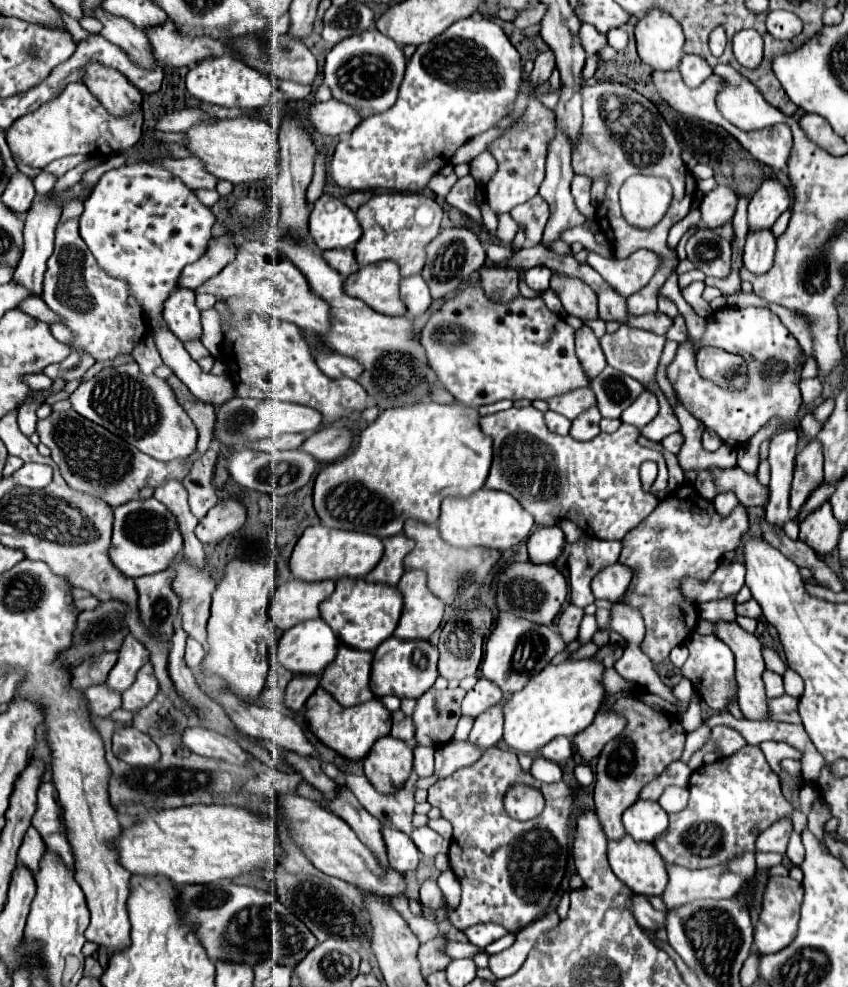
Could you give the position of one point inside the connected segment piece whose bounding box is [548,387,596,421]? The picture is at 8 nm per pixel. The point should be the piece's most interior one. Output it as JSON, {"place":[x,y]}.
{"place":[570,405]}

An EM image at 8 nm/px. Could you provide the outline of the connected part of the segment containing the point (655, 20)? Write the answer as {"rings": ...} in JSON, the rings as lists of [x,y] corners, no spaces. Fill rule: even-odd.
{"rings":[[[660,7],[648,9],[634,25],[640,59],[660,71],[676,69],[684,57],[684,33],[680,23]]]}

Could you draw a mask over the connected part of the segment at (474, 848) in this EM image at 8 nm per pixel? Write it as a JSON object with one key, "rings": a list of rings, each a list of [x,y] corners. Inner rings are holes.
{"rings":[[[490,747],[474,765],[436,781],[428,789],[428,803],[438,807],[454,827],[448,857],[462,885],[462,901],[458,909],[448,911],[448,919],[456,929],[464,931],[476,923],[496,923],[516,933],[546,913],[566,875],[572,795],[564,781],[542,783],[522,771],[514,751]],[[518,781],[540,789],[546,799],[544,811],[530,821],[508,817],[502,805],[506,789]]]}

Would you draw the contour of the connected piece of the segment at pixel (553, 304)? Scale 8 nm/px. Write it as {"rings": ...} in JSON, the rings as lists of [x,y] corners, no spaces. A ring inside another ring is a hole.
{"rings":[[[544,289],[544,291],[540,291],[542,293],[542,299],[544,299],[544,303],[554,311],[554,313],[558,313],[558,315],[562,315],[564,313],[564,307],[562,307],[562,303],[560,303],[560,299],[558,299],[558,295],[552,291],[552,289]]]}

